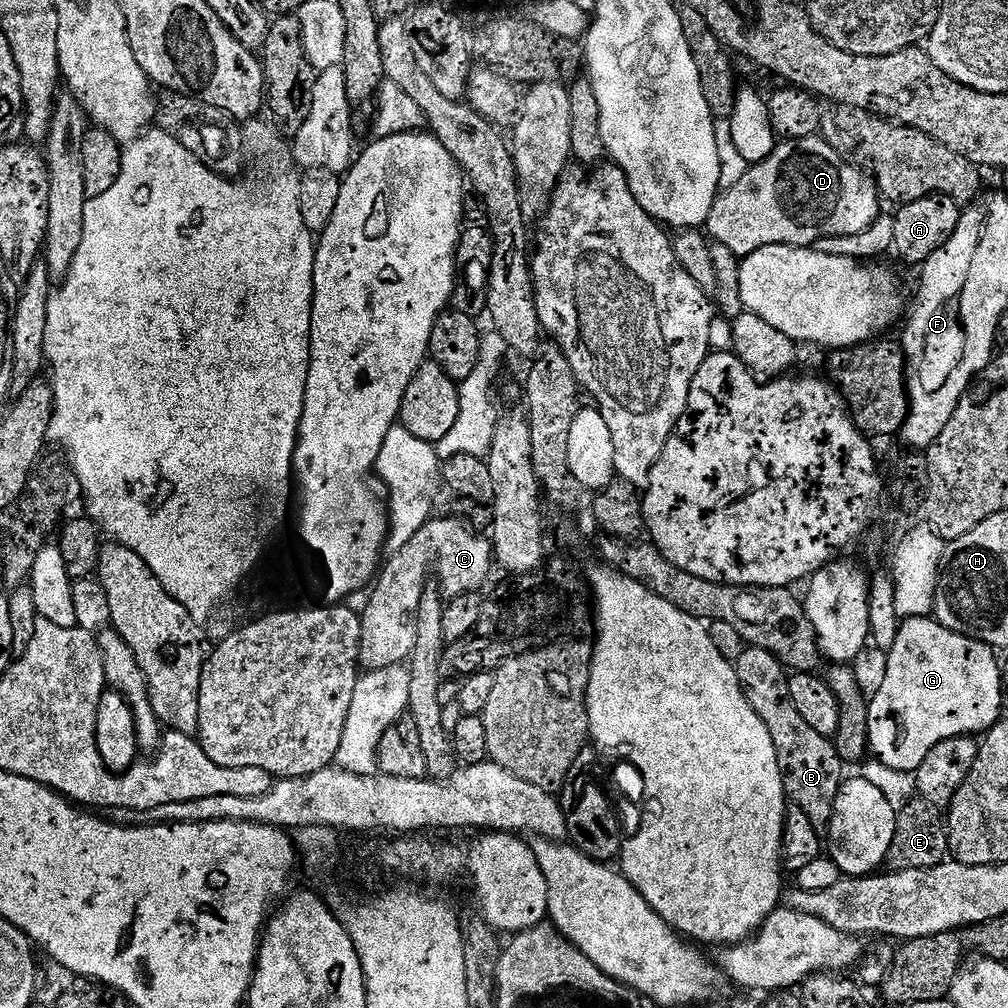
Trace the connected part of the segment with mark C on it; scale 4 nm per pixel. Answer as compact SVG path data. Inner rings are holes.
M429 520L418 534L414 534L414 538L410 538L410 542L406 542L406 546L402 546L402 550L389 558L375 577L368 605L360 612L360 668L369 673L403 665L411 657L414 638L418 638L418 602L422 602L422 594L429 587L428 571L435 560L443 595L448 598L480 592L494 569L491 539L487 535L479 536L460 520Z

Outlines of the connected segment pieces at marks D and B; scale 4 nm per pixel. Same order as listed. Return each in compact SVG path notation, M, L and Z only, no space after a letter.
M823 136L785 139L770 158L748 167L741 180L717 195L706 232L737 258L766 246L811 248L831 236L862 234L882 215L880 204L876 181L863 168L843 160Z
M745 647L742 658L734 661L738 682L742 686L742 694L754 706L758 718L766 722L766 730L770 730L770 738L774 738L774 750L778 754L778 766L782 770L785 797L791 807L802 810L810 822L814 822L817 830L827 830L834 818L835 798L839 788L846 779L845 761L840 759L835 743L829 737L818 734L811 728L802 714L790 702L788 689L789 673L784 664L761 648Z

